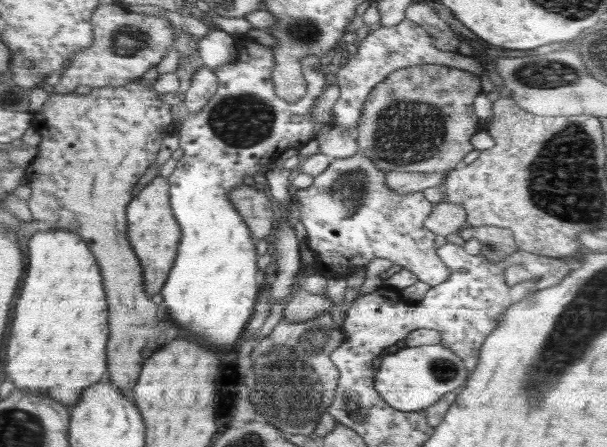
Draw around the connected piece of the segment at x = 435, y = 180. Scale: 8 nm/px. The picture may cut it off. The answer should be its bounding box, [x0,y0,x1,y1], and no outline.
[384,172,445,195]

